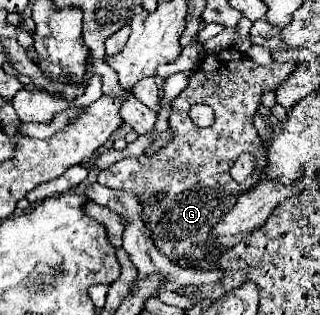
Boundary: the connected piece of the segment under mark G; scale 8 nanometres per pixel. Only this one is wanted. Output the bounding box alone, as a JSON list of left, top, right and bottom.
[98,46,296,268]

